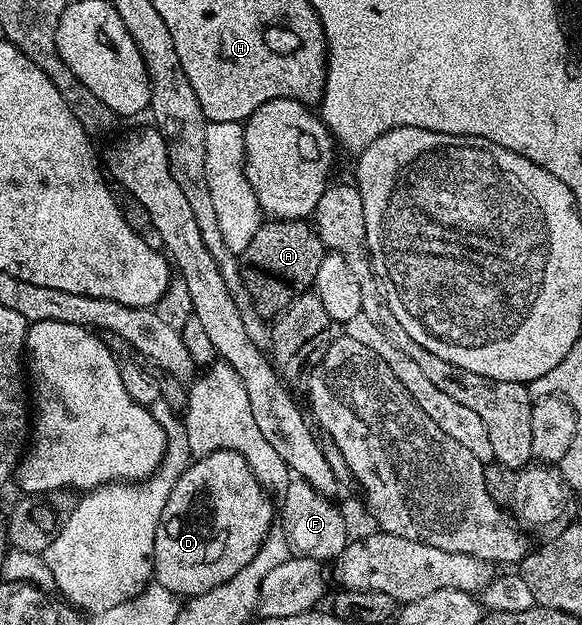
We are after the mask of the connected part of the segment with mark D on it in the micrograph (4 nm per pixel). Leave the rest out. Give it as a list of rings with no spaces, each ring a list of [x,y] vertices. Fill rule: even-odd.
[[[221,449],[215,453],[209,453],[207,457],[191,460],[190,466],[182,472],[180,479],[176,479],[176,487],[172,487],[172,495],[168,495],[168,503],[164,503],[164,511],[160,515],[160,523],[156,527],[153,576],[156,578],[157,584],[168,587],[168,591],[177,593],[179,598],[189,599],[196,595],[204,595],[204,591],[212,591],[212,587],[220,587],[220,583],[228,583],[228,579],[232,579],[232,575],[236,575],[236,571],[244,571],[244,567],[248,567],[248,563],[252,563],[256,551],[260,551],[264,539],[270,534],[271,529],[275,528],[276,505],[275,502],[273,505],[270,500],[272,500],[271,494],[251,474],[244,455],[231,449]]]

